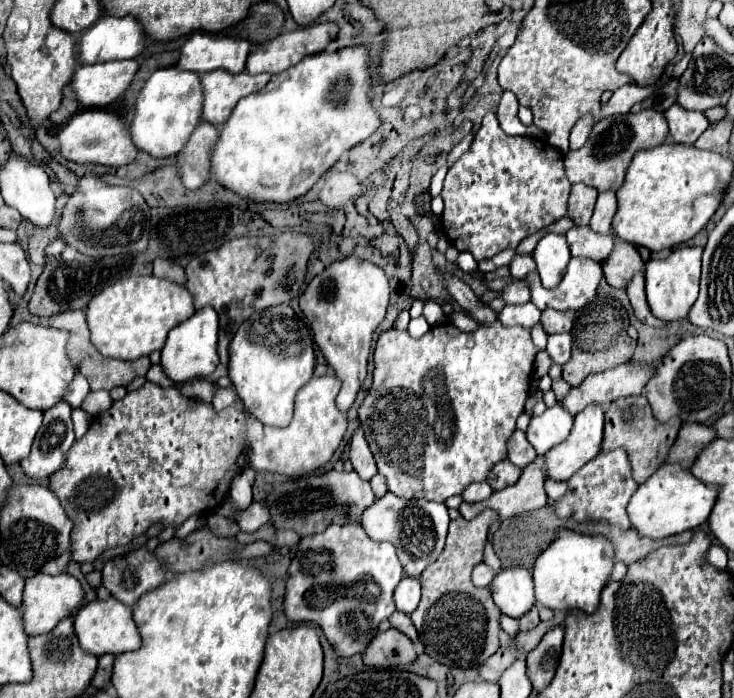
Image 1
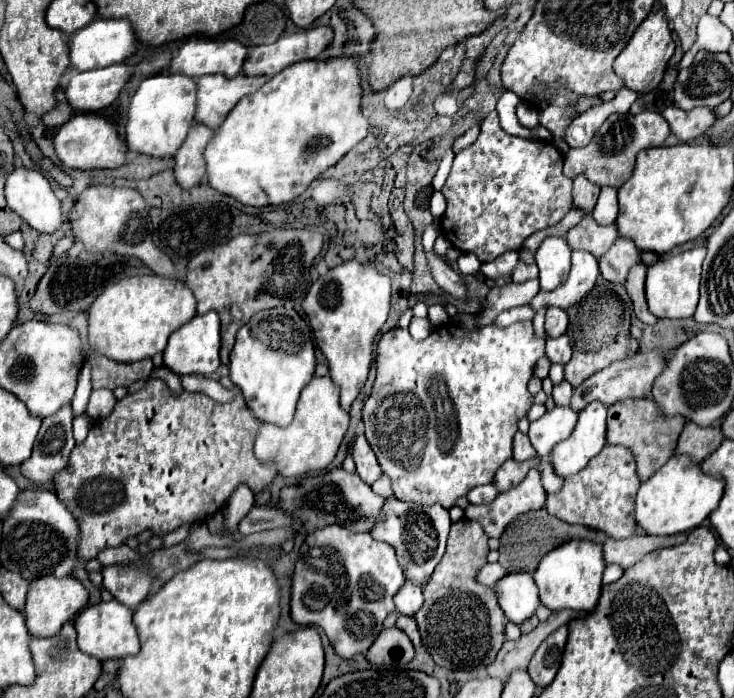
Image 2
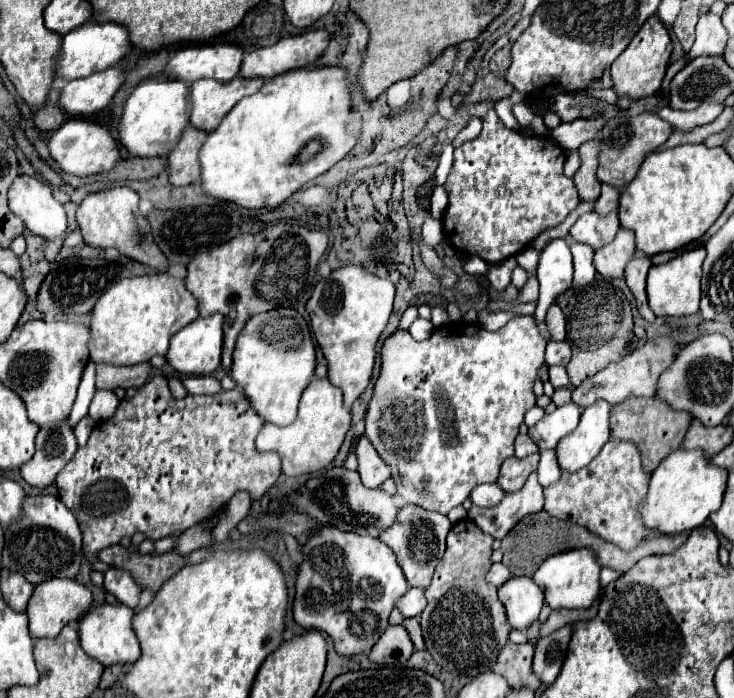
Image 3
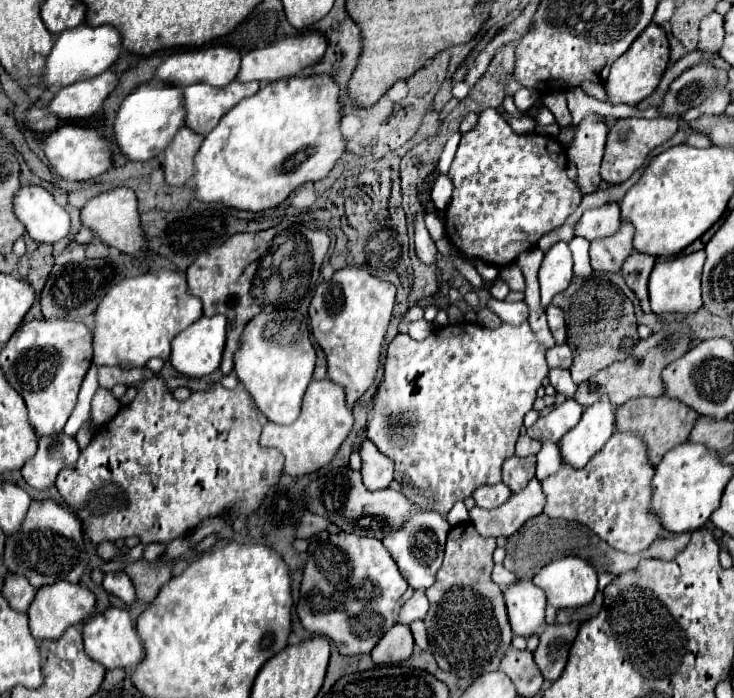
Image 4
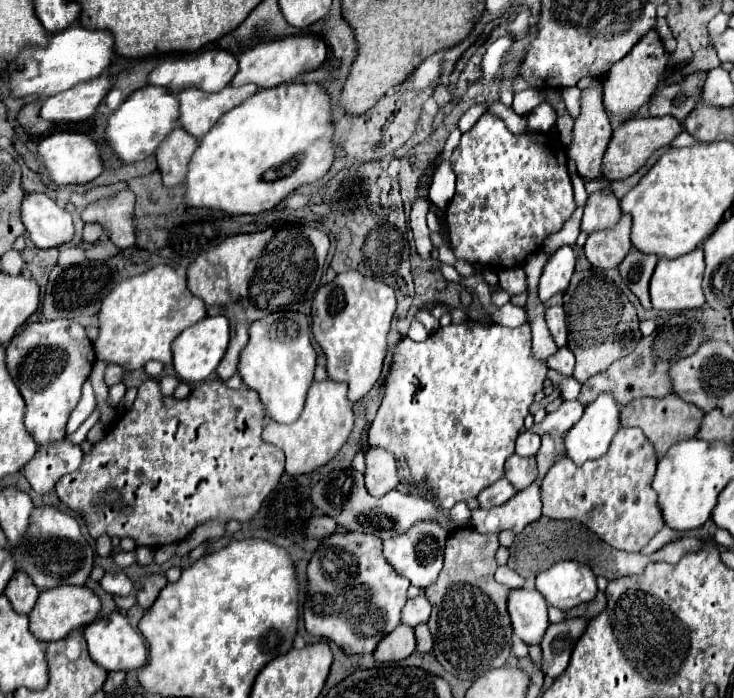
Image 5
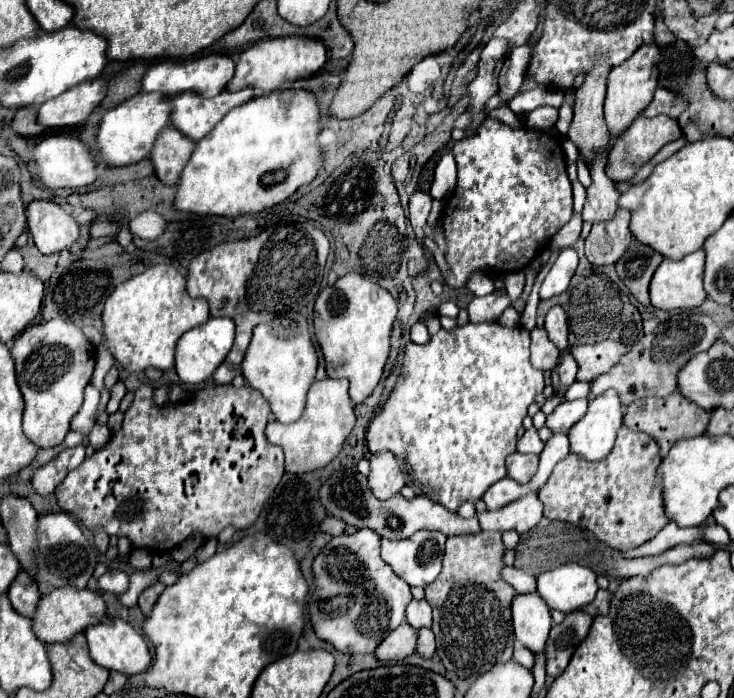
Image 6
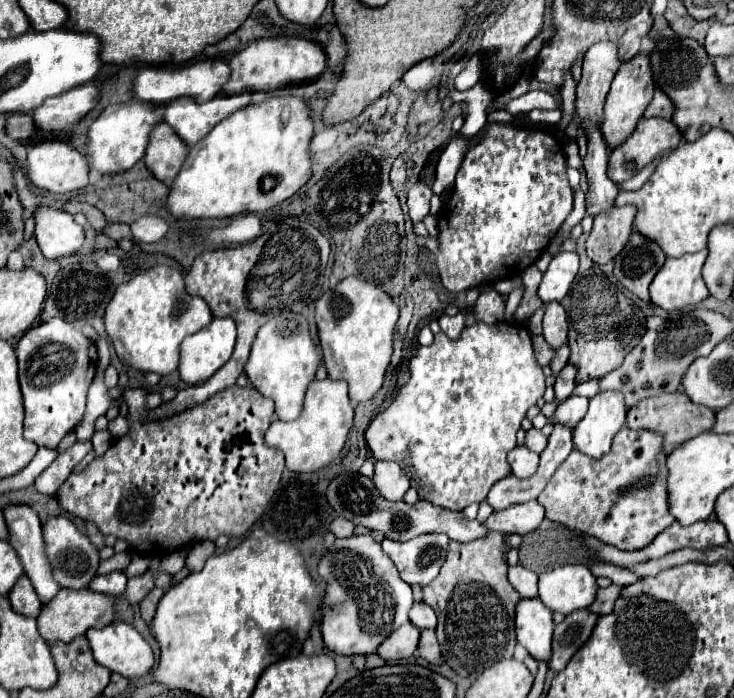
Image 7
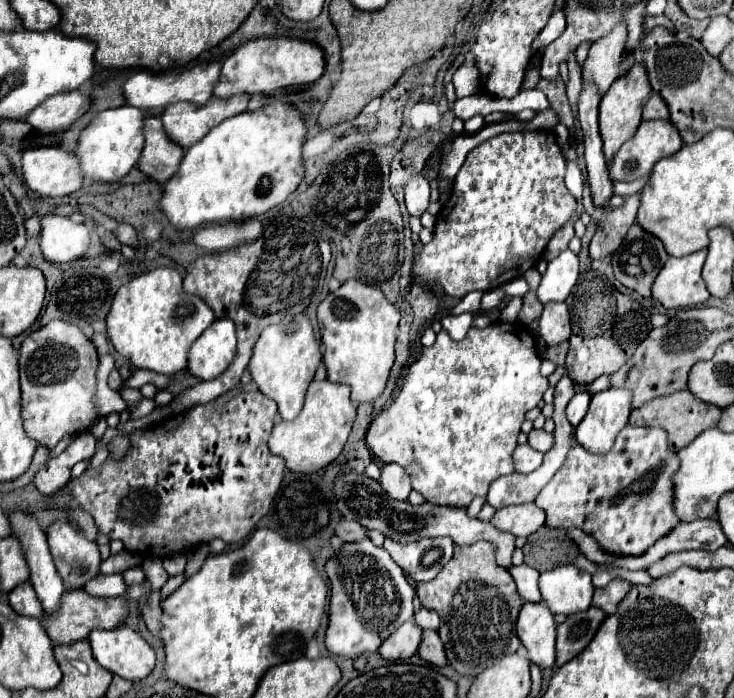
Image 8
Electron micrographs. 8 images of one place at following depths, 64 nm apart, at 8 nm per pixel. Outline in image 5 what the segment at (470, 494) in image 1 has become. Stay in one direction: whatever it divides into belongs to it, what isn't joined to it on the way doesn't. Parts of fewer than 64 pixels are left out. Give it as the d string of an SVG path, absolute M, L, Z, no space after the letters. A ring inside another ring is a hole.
M498 480L492 486L484 488L484 492L480 492L478 502L482 508L494 508L494 506L502 506L506 504L512 496L516 496L516 488L512 484L508 484L508 480Z

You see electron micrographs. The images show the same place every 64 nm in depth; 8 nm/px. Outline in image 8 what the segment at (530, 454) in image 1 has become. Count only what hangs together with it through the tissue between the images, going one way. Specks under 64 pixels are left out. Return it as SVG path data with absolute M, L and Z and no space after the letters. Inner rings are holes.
M534 428L528 434L528 444L532 448L536 448L538 452L548 452L552 448L552 444L554 444L554 434L552 432L546 432L546 430L536 430Z

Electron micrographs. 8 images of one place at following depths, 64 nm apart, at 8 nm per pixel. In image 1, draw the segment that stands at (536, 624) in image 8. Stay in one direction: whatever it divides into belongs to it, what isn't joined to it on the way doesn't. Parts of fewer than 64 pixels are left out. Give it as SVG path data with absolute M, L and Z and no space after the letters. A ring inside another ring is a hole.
M506 568L492 580L492 596L502 614L522 618L534 604L534 582L526 568Z

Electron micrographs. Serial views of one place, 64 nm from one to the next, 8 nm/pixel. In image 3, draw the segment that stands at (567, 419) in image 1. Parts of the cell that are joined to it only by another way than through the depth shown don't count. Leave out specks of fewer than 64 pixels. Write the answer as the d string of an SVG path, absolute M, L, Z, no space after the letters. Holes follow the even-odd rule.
M551 402L544 410L546 413L544 418L528 430L528 436L540 446L540 450L556 448L560 438L564 438L578 426L578 420L582 414L582 408L574 402L568 402L558 408Z

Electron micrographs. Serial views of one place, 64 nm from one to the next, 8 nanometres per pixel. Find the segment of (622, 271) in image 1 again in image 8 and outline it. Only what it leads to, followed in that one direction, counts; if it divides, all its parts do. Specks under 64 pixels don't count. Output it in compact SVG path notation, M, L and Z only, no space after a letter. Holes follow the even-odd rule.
M584 174L583 205L585 211L593 217L597 223L594 240L589 245L589 257L591 260L600 260L608 254L612 254L624 240L624 232L636 222L636 214L640 208L640 192L628 196L620 208L614 210L600 210L591 206L590 188Z

